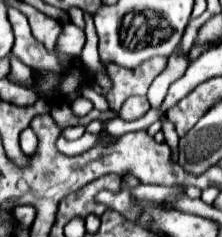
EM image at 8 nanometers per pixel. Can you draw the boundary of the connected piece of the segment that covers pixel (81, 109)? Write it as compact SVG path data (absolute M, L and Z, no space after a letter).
M82 95L76 101L72 101L70 105L72 105L76 115L86 115L86 113L89 113L94 108L92 102L86 99L86 97L82 97Z

